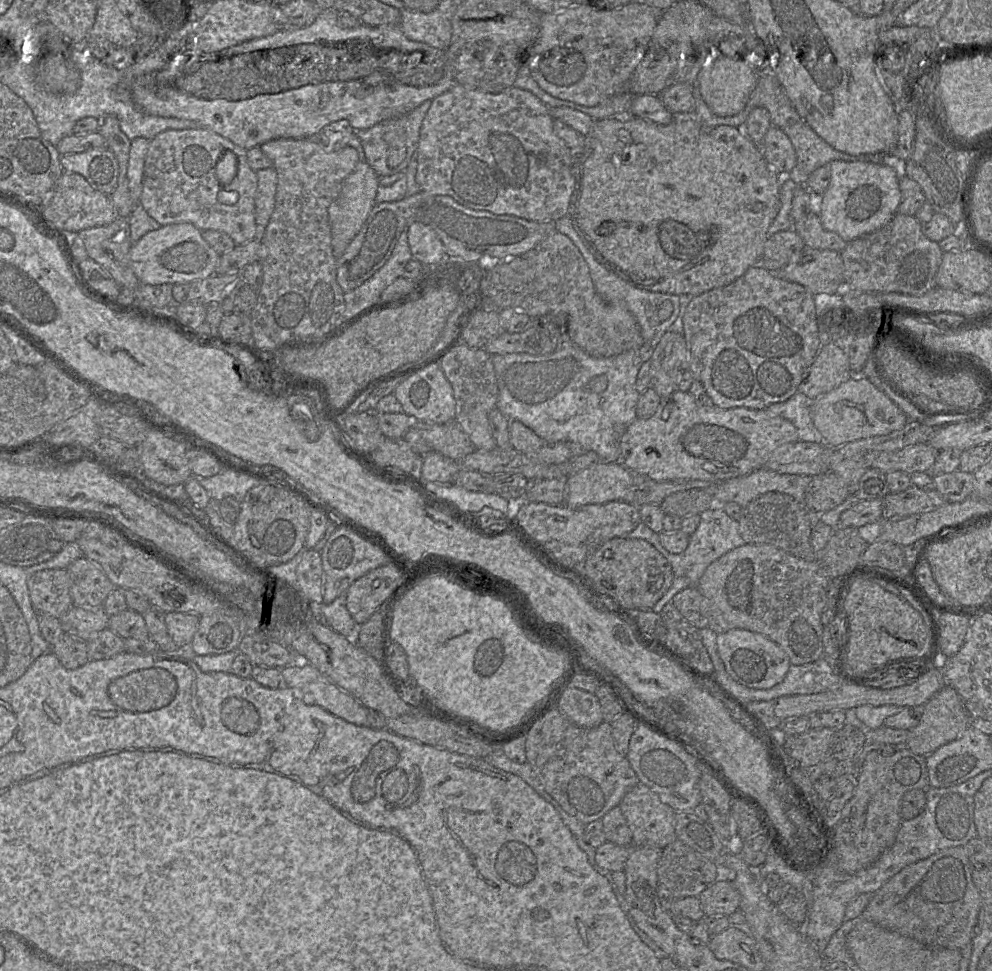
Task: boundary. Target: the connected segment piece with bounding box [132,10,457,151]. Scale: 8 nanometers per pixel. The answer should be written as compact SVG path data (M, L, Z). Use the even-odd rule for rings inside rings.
M323 10L309 26L281 29L274 34L245 41L218 52L205 53L199 49L178 52L170 59L164 69L151 72L133 81L133 100L150 115L195 121L202 128L210 129L248 151L254 147L260 148L261 145L275 139L306 139L319 133L327 125L343 119L349 121L355 131L365 130L383 121L406 116L425 101L442 95L457 84L454 68L445 50L408 39L400 25L368 26L361 24L354 28L343 28L339 25L339 15L340 13L335 10Z

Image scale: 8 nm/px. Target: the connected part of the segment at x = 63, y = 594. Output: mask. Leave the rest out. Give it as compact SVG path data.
M49 569L29 574L27 587L36 613L59 619L73 606L70 576L66 569Z

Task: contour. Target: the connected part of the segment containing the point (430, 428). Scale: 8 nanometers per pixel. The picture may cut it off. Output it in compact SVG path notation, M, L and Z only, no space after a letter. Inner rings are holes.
M455 419L445 424L413 421L413 427L433 451L452 460L461 462L466 455L476 450L469 436Z

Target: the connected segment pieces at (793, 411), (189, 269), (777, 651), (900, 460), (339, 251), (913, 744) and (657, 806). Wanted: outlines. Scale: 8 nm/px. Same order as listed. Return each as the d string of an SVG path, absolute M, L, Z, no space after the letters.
M796 392L784 402L771 404L767 412L789 420L796 428L798 440L822 443L823 437L814 426L810 415L811 401L801 392Z
M190 223L162 226L132 244L128 258L141 284L186 284L215 274L220 255L205 241L202 231Z
M733 629L717 635L717 649L727 673L738 683L753 689L770 689L785 678L791 666L788 655L762 634Z
M928 443L906 446L900 450L879 453L871 462L872 468L884 473L902 471L908 475L926 472L934 464L939 451Z
M358 162L353 171L343 181L339 196L328 208L333 255L340 258L346 248L365 223L376 204L375 197L379 187L379 176L367 162Z
M944 687L924 705L921 719L918 725L910 730L906 744L913 753L926 757L939 747L956 740L970 726L972 726L972 718L964 701L955 689Z
M638 783L630 789L619 807L631 831L630 847L664 849L677 839L674 831L675 811L646 785Z

